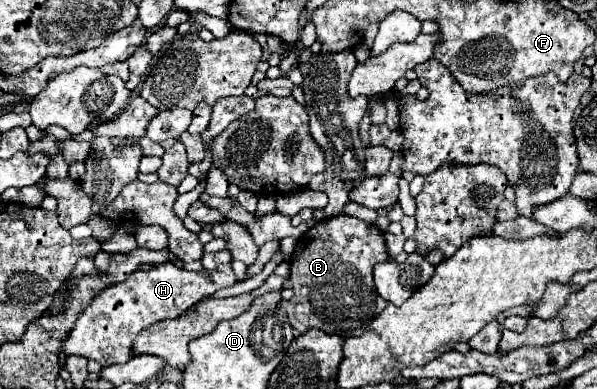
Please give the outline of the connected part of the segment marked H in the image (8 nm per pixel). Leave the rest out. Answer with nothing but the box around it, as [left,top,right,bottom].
[63,262,237,366]

